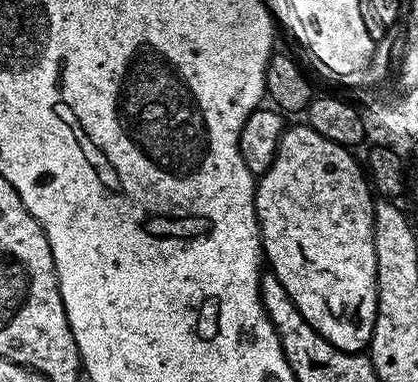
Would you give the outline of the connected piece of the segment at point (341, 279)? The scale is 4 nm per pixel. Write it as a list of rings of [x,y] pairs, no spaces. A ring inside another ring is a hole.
[[[307,123],[284,128],[277,155],[255,186],[255,214],[259,216],[266,264],[281,279],[281,287],[289,291],[297,311],[333,347],[346,353],[362,353],[371,344],[377,315],[377,255],[373,239],[376,198],[364,166],[359,166],[353,154],[350,148],[330,142]]]

